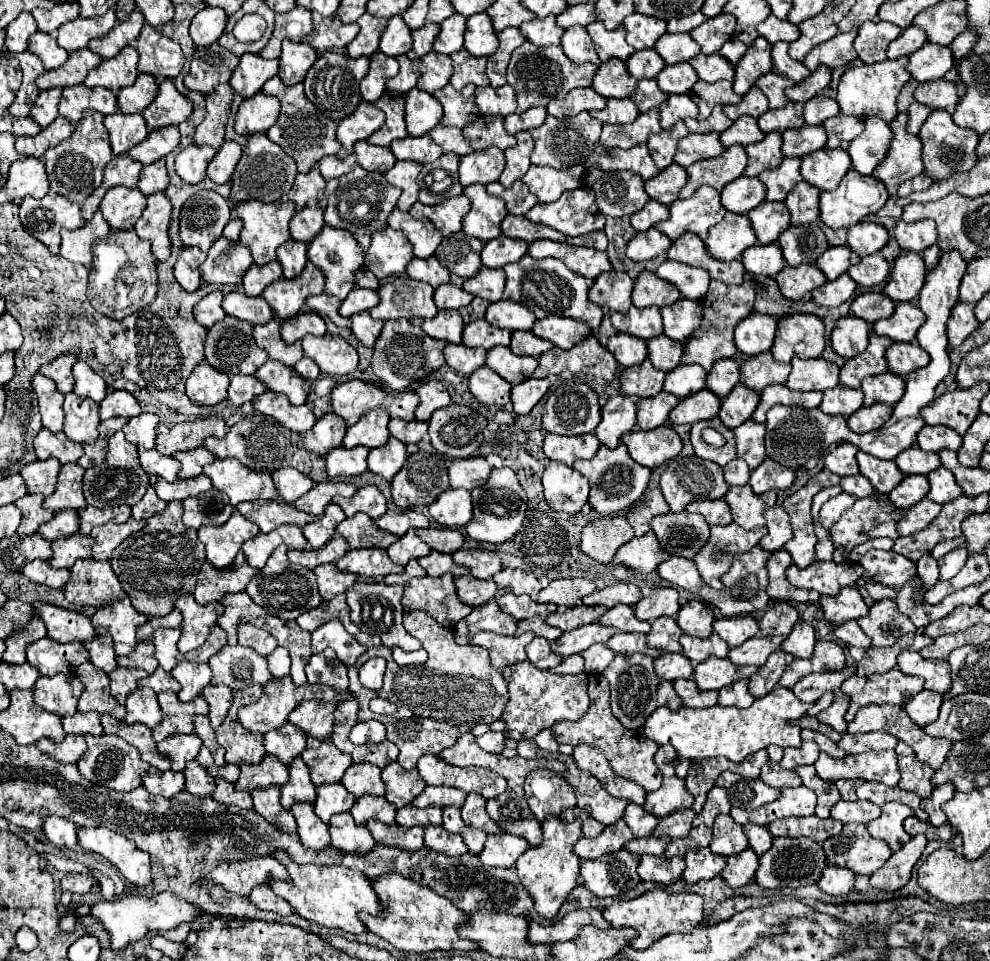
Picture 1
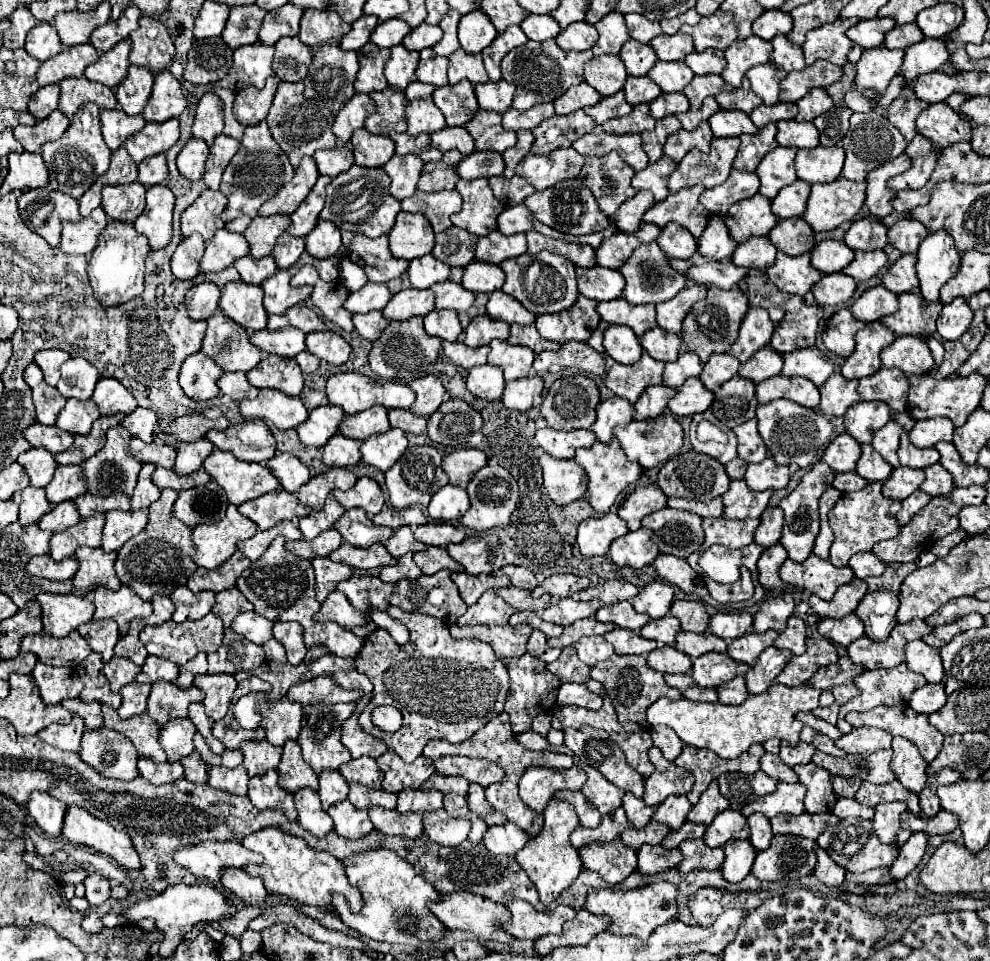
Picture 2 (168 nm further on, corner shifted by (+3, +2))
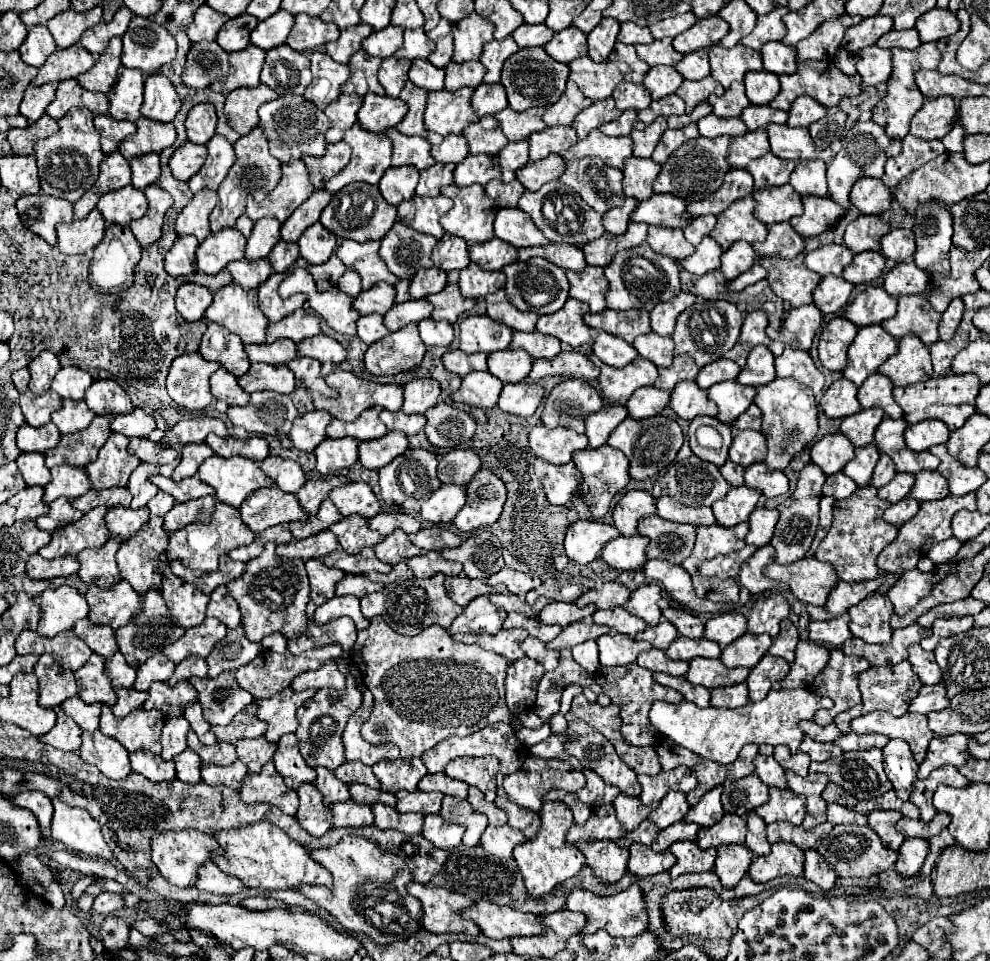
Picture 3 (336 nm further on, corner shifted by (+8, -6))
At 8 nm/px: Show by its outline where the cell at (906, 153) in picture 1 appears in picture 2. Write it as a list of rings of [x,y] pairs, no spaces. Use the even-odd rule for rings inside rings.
[[[901,154],[891,162],[885,162],[883,166],[871,170],[871,174],[867,174],[867,208],[871,210],[871,214],[875,214],[877,218],[885,218],[893,212],[889,200],[893,198],[893,192],[887,188],[887,180],[895,174],[903,174],[913,166],[913,160],[909,154]]]

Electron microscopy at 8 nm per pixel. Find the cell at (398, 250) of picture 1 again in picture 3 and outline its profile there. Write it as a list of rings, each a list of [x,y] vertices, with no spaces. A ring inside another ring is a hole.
[[[344,240],[336,250],[336,256],[344,262],[344,266],[358,272],[362,280],[362,288],[370,288],[380,280],[390,284],[398,282],[398,278],[394,278],[394,274],[386,270],[386,264],[382,262],[382,258],[378,258],[378,246],[380,242]]]

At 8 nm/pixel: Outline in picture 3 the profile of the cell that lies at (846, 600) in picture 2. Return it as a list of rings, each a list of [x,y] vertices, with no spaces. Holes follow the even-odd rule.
[[[880,570],[880,576],[874,580],[864,580],[864,582],[842,582],[838,580],[836,586],[830,590],[830,596],[826,600],[826,604],[822,608],[816,606],[808,606],[808,614],[814,620],[830,620],[838,614],[844,614],[850,606],[858,604],[860,600],[864,600],[866,596],[874,594],[882,582],[886,580],[884,576],[886,572]]]

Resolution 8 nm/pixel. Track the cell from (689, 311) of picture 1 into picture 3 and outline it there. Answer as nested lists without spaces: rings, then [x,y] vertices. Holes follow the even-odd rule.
[[[680,292],[676,298],[672,298],[670,302],[662,302],[658,304],[652,312],[650,312],[650,326],[656,334],[660,336],[670,336],[676,324],[676,318],[682,310],[686,310],[688,306],[692,306],[696,302],[694,294],[688,292]]]

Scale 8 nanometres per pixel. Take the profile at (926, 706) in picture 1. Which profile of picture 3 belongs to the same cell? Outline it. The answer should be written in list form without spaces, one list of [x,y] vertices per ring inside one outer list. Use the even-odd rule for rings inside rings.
[[[934,684],[934,686],[922,686],[920,694],[912,700],[910,704],[910,712],[918,712],[918,714],[930,714],[934,710],[944,710],[950,706],[950,700],[946,698],[946,688],[944,684]]]

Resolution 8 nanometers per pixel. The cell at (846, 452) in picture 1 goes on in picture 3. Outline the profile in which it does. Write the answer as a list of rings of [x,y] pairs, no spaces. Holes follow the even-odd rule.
[[[842,432],[826,434],[812,446],[810,456],[812,464],[820,466],[830,476],[834,472],[840,472],[844,464],[854,458],[854,446]]]

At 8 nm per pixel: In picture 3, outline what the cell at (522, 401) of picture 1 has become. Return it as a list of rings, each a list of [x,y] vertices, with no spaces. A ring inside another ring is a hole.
[[[534,382],[504,384],[498,406],[516,416],[532,416],[544,398],[544,390]]]

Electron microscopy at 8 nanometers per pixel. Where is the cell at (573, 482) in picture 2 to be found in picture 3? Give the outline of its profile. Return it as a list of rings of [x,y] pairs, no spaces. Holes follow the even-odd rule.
[[[534,462],[534,472],[542,482],[548,502],[554,506],[570,502],[576,496],[576,490],[582,482],[582,474],[576,470],[574,462],[568,462],[562,466],[548,462],[548,468],[542,468],[542,466],[536,468],[536,462]]]

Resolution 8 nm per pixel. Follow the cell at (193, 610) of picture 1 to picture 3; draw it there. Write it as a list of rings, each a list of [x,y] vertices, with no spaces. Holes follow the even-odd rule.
[[[160,554],[160,568],[162,568],[162,596],[166,604],[170,606],[170,612],[174,614],[174,620],[184,626],[198,626],[206,618],[206,606],[210,596],[192,586],[190,582],[180,580],[172,574],[168,566],[168,556]]]

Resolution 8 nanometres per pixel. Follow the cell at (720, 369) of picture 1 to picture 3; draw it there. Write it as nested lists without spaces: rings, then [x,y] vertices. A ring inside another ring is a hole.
[[[720,358],[718,362],[712,362],[704,368],[700,368],[696,382],[702,390],[708,390],[712,384],[718,384],[718,382],[724,382],[724,380],[736,380],[738,372],[740,372],[740,366],[736,362]]]

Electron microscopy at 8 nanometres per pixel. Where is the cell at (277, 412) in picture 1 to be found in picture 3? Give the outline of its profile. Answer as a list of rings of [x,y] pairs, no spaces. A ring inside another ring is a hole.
[[[254,392],[246,406],[230,406],[226,416],[248,434],[288,434],[298,410],[286,394]]]

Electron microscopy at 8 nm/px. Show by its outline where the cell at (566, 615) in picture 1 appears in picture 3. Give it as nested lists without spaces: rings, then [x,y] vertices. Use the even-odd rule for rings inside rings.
[[[550,602],[548,606],[544,606],[544,610],[538,614],[538,618],[544,624],[560,624],[562,628],[578,622],[578,620],[586,620],[596,612],[594,604],[588,604],[584,608],[578,608],[572,602]]]

